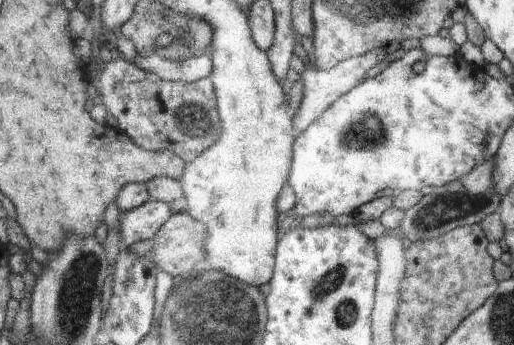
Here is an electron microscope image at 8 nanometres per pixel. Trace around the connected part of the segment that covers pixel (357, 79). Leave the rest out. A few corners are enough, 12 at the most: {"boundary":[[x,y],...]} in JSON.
{"boundary":[[383,49],[301,74],[294,123],[303,132],[333,101],[385,61]]}

